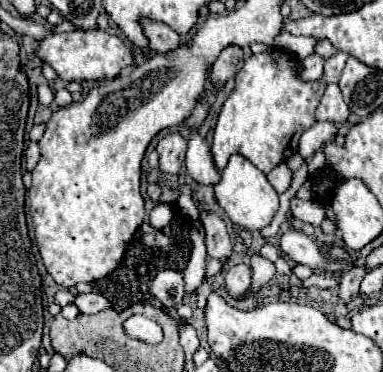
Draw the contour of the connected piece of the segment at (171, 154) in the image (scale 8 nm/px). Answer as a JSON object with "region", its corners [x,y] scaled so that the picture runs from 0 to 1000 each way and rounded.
{"region":[[[439,358],[418,374],[407,406],[418,411],[418,454],[428,465],[465,465],[486,422],[486,374],[465,358]]]}

